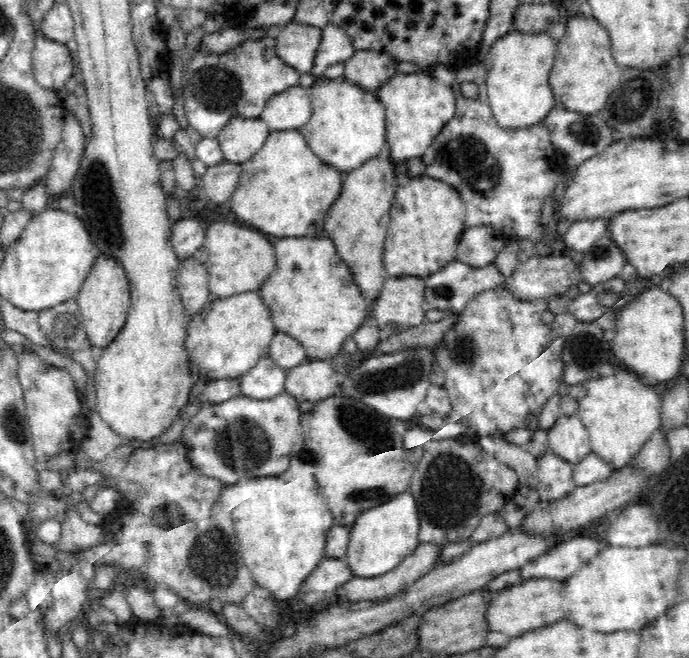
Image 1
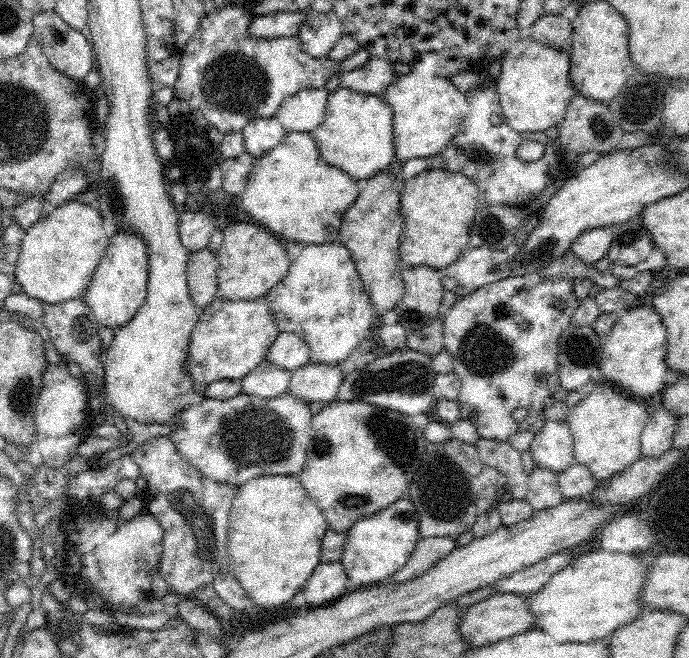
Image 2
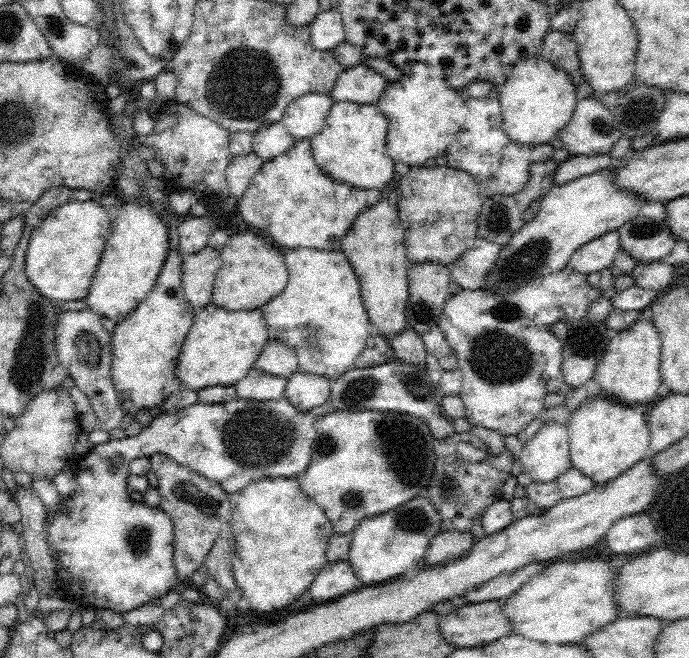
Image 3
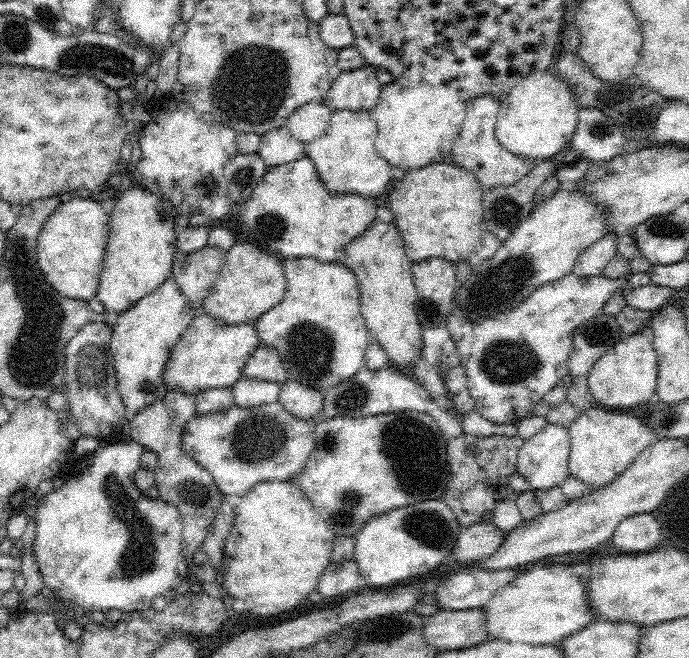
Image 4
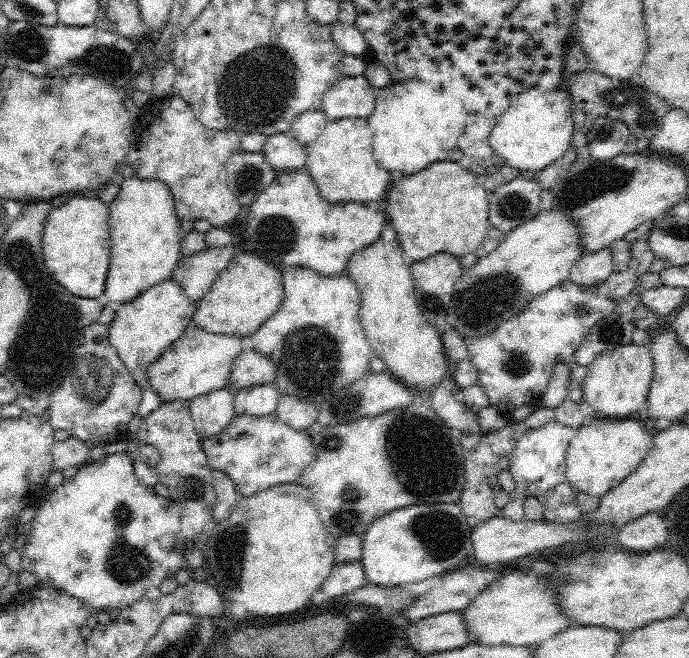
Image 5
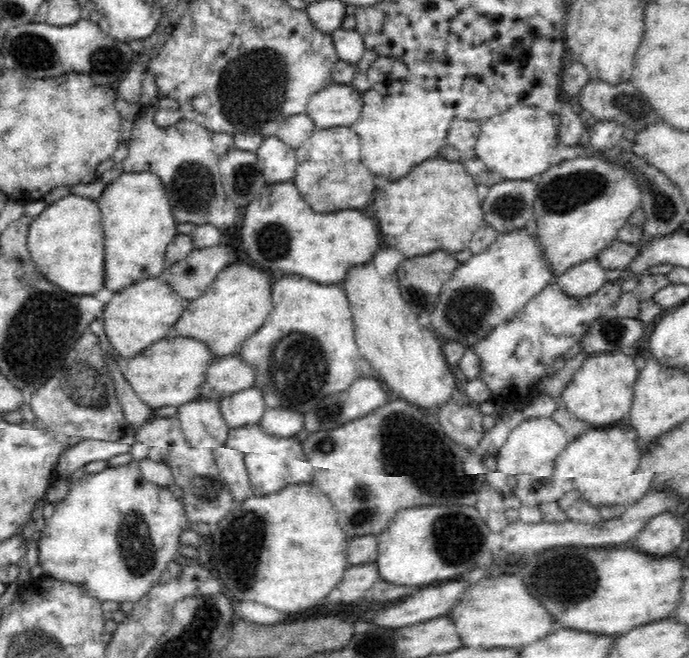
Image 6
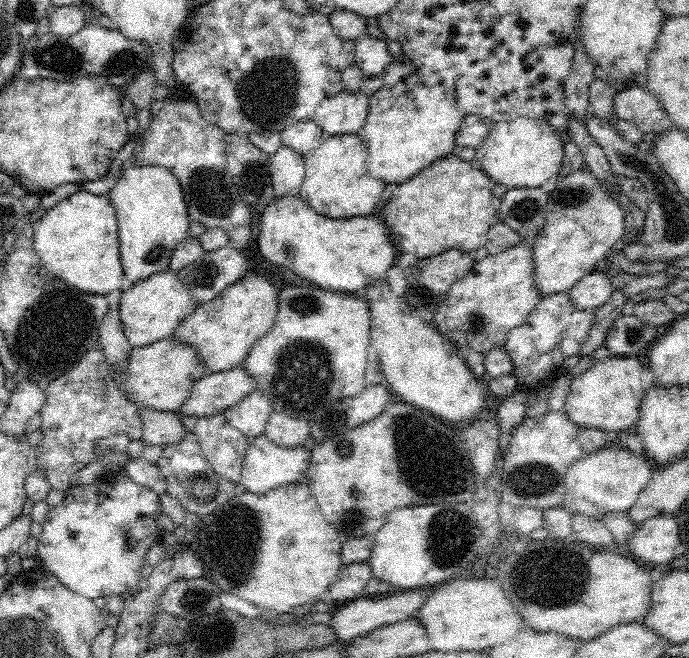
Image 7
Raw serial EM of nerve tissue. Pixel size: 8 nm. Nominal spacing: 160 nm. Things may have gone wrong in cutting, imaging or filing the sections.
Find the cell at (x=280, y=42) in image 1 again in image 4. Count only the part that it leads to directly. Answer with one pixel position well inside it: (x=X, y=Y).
(x=335, y=30)

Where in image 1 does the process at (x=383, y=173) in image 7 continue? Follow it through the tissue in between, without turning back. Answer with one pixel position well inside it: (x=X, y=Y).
(x=418, y=107)

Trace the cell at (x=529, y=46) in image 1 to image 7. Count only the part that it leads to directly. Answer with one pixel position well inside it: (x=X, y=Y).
(x=523, y=152)

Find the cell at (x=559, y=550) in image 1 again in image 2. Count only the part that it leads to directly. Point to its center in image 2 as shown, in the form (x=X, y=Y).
(x=531, y=579)

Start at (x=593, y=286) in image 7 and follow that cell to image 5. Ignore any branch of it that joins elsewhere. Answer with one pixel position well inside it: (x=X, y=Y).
(x=592, y=268)

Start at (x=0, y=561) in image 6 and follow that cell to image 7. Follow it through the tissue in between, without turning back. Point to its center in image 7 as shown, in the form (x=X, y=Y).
(x=6, y=543)

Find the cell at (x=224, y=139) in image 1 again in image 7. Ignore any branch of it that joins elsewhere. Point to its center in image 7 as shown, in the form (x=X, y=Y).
(x=288, y=167)

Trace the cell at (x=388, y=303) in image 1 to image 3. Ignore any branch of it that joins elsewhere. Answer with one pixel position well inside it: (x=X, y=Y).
(x=429, y=288)

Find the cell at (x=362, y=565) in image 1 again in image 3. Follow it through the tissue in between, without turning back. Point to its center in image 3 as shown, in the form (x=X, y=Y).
(x=383, y=547)

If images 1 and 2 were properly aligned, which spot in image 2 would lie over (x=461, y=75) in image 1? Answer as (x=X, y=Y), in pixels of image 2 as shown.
(x=472, y=69)

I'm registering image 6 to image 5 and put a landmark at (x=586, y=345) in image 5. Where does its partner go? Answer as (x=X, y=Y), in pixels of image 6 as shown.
(x=576, y=345)

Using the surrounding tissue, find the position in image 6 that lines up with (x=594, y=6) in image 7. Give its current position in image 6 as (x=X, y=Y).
(x=584, y=6)

